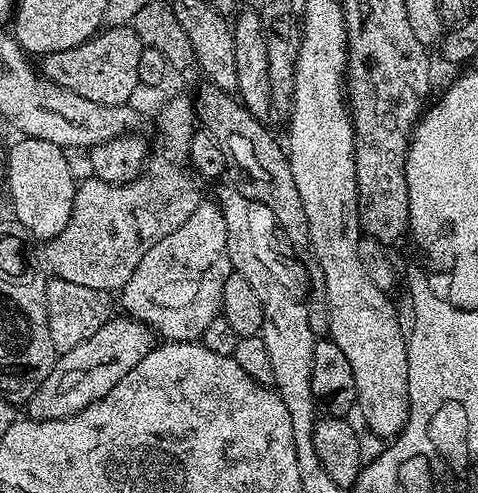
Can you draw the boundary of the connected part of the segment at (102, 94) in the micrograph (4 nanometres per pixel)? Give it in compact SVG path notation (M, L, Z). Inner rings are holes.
M131 24L112 26L83 42L77 48L50 55L49 62L55 66L42 67L43 77L106 106L125 106L130 103L133 88L139 86L137 64L141 60L144 45Z

